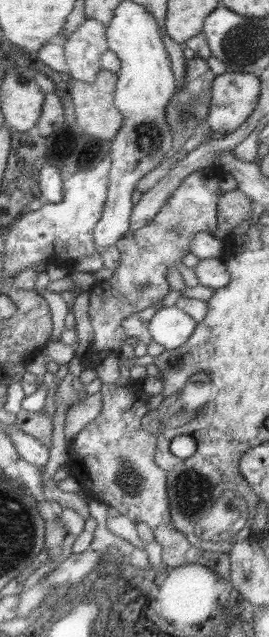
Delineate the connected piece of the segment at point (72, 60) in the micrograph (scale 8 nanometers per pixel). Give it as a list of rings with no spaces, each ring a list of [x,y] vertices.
[[[84,19],[68,36],[63,44],[63,53],[69,82],[94,82],[101,69],[101,54],[108,50],[105,24],[98,20]]]

